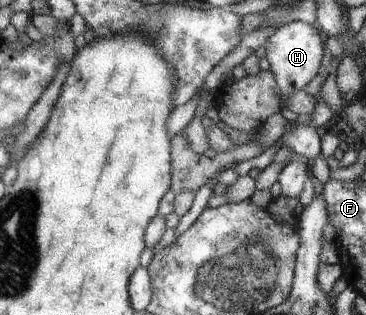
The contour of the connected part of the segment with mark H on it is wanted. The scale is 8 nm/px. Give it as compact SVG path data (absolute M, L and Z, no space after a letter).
M296 21L281 25L280 28L267 40L267 60L269 70L274 73L278 88L282 89L285 97L292 96L299 90L304 90L305 86L313 80L313 76L321 68L321 58L323 58L323 40L319 36L321 32L305 22Z

